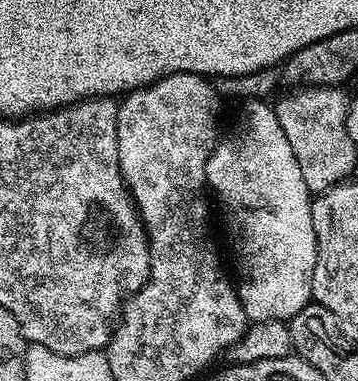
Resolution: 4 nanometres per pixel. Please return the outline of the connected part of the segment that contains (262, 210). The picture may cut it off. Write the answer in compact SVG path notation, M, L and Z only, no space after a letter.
M255 99L243 113L243 118L239 121L239 126L231 134L224 136L216 145L207 160L207 184L210 192L219 200L219 205L223 208L223 217L227 220L227 229L231 232L231 245L235 248L235 257L239 260L239 277L237 276L237 288L241 307L245 307L245 315L248 322L257 321L286 321L297 315L306 305L312 304L311 284L313 283L313 267L317 263L317 235L313 231L313 215L311 214L311 202L313 194L305 187L305 179L301 175L301 166L297 163L297 155L293 155L293 147L289 147L289 139L285 139L285 131L281 131L281 123L274 108L266 100Z

